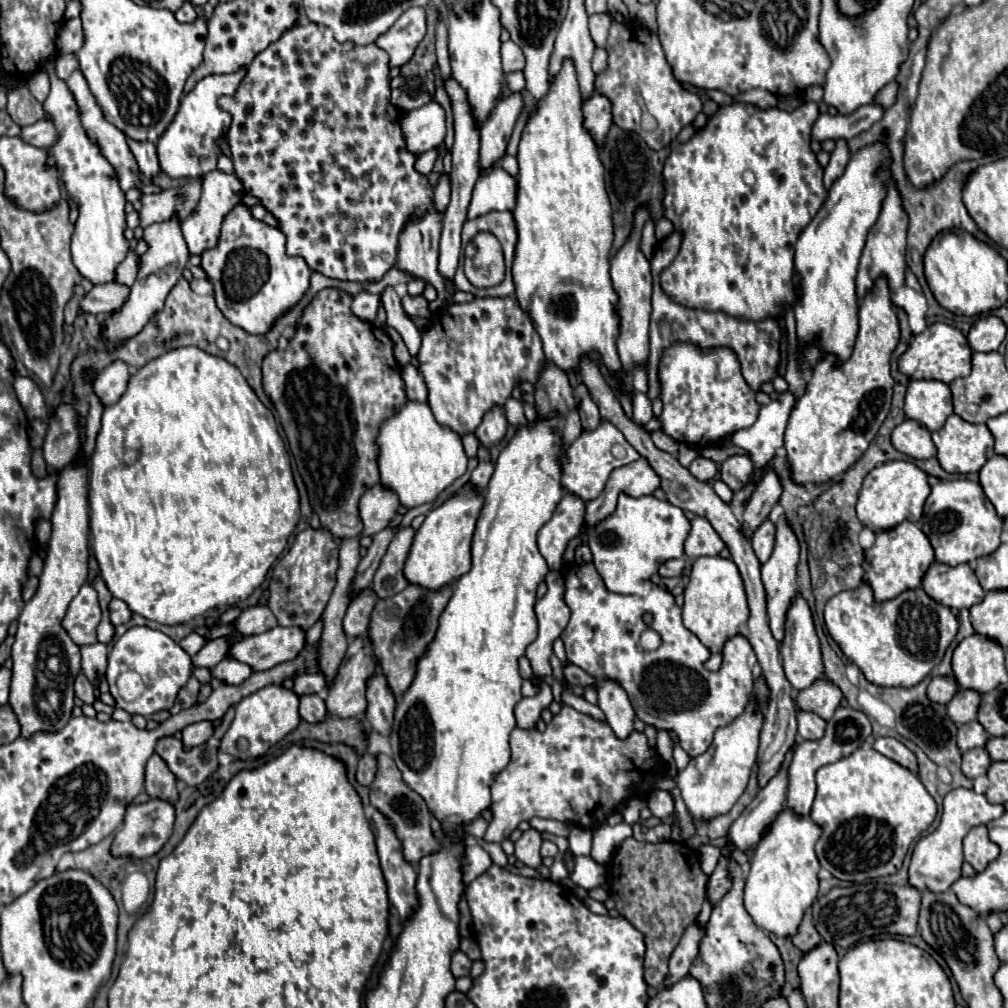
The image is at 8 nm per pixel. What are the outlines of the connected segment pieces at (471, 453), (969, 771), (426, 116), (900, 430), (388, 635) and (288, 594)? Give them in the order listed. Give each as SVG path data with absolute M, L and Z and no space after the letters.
M466 434L466 436L462 438L462 442L464 442L464 452L466 452L466 456L468 456L468 458L476 458L476 452L478 452L478 448L480 448L478 438L476 438L474 434Z
M974 748L962 754L962 772L968 778L976 778L980 774L986 774L986 770L990 768L992 760L986 752L986 748Z
M438 102L410 110L402 120L402 132L410 152L428 152L446 138L446 110Z
M904 420L892 430L892 444L902 454L922 460L936 456L936 446L932 444L928 428L916 420Z
M408 586L400 594L376 602L368 628L368 640L372 640L374 654L380 658L382 672L386 674L388 684L396 698L400 698L414 680L416 662L436 636L438 618L444 612L450 596L452 596L450 586L444 586L438 592L430 592L420 586Z
M308 526L300 532L284 558L280 558L270 578L270 600L268 608L276 616L280 626L302 626L310 628L324 612L328 596L336 586L338 570L338 544L326 528Z

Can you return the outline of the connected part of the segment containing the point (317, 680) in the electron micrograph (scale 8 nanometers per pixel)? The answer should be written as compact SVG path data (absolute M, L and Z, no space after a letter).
M300 674L294 678L294 692L296 694L326 694L324 676L320 674Z

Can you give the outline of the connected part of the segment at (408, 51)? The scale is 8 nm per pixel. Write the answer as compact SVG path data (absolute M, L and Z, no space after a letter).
M408 8L408 12L404 12L396 20L396 24L376 40L376 46L380 46L390 54L390 66L402 66L414 56L424 36L426 36L426 10Z

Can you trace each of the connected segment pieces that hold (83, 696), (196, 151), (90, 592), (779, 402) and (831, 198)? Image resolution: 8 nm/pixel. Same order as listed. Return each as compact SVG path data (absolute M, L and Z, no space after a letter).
M80 672L80 674L76 676L76 680L74 680L74 692L76 692L76 696L78 696L84 704L92 704L92 702L96 700L94 688L92 688L90 680L88 680L82 672Z
M246 68L234 74L220 74L220 76L206 76L202 78L180 102L174 122L168 126L164 136L158 140L158 160L164 174L170 178L202 178L206 172L216 170L216 158L220 154L218 138L228 132L232 122L230 112L218 106L220 96L232 96L244 78Z
M84 584L70 602L62 626L68 630L70 638L78 646L82 646L96 642L96 626L100 624L100 620L102 620L102 610L98 606L96 590L90 584Z
M790 390L782 392L770 404L760 408L758 418L752 426L742 428L732 436L734 446L746 450L748 458L754 464L754 472L766 468L768 462L776 456L776 450L784 444L784 430L794 404L794 394Z
M872 142L852 154L846 172L828 190L828 198L814 220L796 242L796 278L802 296L794 306L798 340L808 342L816 334L824 352L832 352L840 362L848 360L858 334L856 274L868 232L878 220L888 180L892 154L884 142Z

